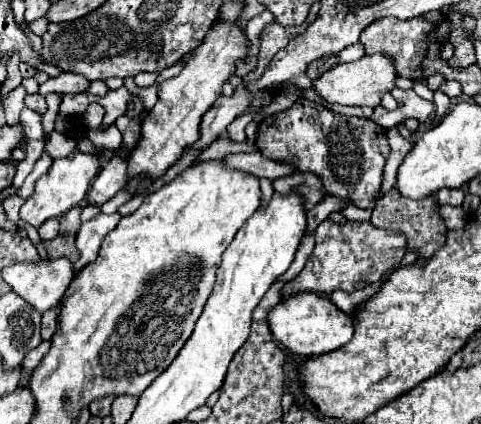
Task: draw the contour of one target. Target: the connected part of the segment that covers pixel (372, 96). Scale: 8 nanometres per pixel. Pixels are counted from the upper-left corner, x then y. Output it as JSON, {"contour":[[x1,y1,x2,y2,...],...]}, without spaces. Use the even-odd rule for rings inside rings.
{"contour":[[374,54,374,56,362,56,360,60,350,62,350,64,338,64,334,68,330,68,318,80,312,82,314,84,312,90,316,90,316,94,330,104,376,108,380,104,382,96,394,88,394,80,396,80,394,62,388,56]]}

